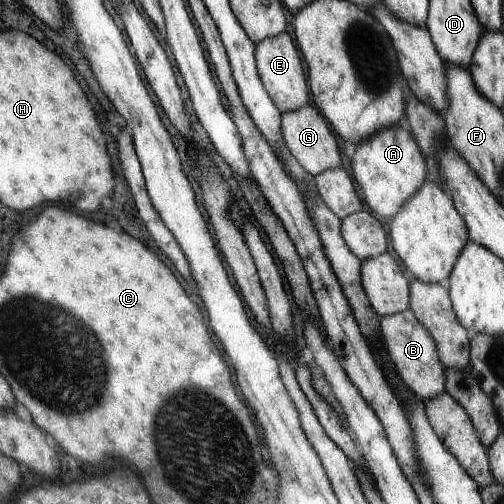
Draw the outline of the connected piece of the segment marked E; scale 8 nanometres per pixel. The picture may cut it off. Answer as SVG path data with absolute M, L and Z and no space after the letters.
M281 32L276 36L269 36L258 43L256 48L259 77L282 114L295 111L310 102L309 78L304 74L304 64L290 35L289 32Z

